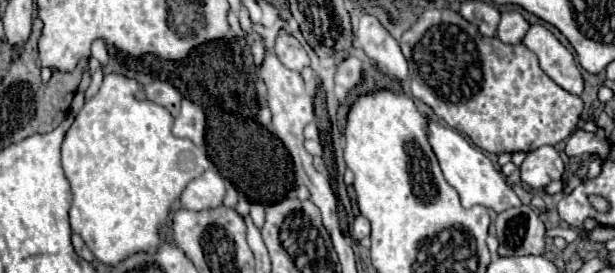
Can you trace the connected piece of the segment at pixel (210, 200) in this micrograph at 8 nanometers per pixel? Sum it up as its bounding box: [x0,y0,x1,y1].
[180,171,224,211]

